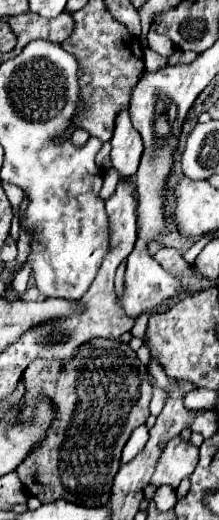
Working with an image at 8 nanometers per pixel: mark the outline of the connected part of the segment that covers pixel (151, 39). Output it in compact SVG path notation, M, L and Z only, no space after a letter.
M155 20L150 26L150 32L148 32L148 46L154 50L154 52L158 52L158 54L162 54L162 56L170 56L172 52L174 52L174 46L172 46L172 42L168 40L168 38L164 38L164 36L160 36L158 32L156 32L156 25L159 22Z

